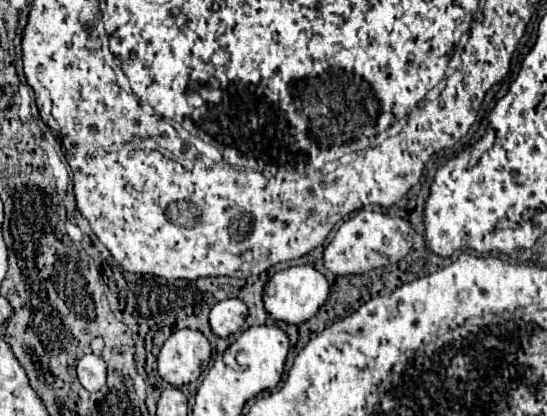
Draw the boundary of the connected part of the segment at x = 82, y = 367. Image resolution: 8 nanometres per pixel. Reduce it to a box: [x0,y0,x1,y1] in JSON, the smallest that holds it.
[78,355,106,391]

